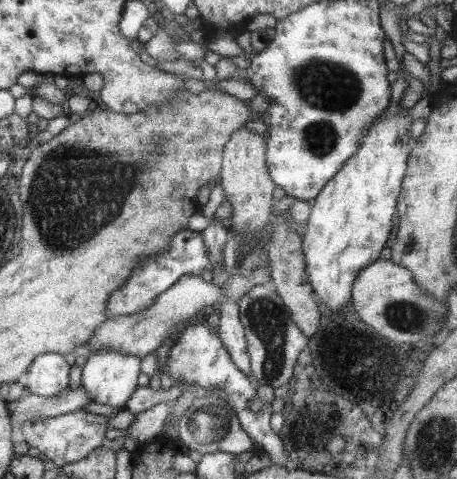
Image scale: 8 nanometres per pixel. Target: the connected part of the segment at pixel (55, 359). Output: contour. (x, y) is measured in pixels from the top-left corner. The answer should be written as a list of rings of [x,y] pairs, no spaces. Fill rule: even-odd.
[[[43,353],[31,365],[23,378],[26,391],[43,397],[60,394],[69,387],[72,366],[59,353]]]

